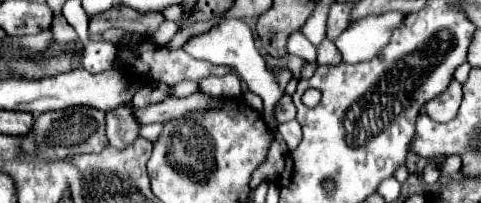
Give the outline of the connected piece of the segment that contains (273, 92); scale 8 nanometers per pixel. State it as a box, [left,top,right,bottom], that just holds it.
[183,18,291,130]

